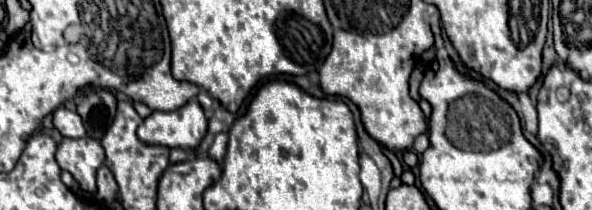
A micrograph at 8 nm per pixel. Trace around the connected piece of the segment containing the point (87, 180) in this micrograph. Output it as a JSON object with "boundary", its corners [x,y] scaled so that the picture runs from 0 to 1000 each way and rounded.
{"boundary":[[[106,657],[96,705],[96,781],[123,829],[140,914],[164,924],[160,829],[177,771],[177,714],[160,657]]]}

